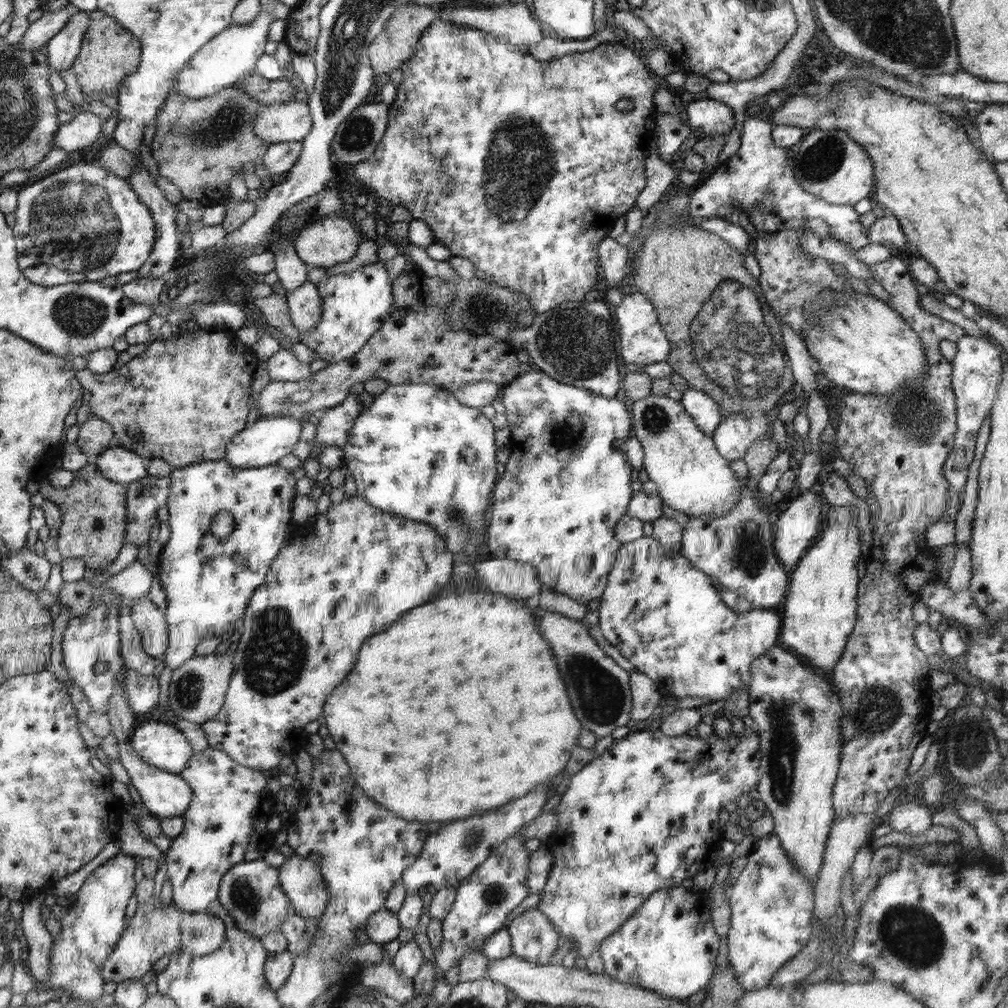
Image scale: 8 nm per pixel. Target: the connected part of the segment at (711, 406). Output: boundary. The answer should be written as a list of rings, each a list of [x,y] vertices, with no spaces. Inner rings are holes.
[[[692,387],[682,390],[682,398],[679,401],[695,419],[695,423],[708,436],[713,437],[714,431],[719,427],[724,417],[719,403],[713,397],[708,396],[708,393]]]

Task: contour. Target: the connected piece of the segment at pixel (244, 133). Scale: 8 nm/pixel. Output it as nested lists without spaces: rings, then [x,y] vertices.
[[[228,87],[208,98],[192,100],[171,94],[156,116],[156,134],[151,153],[159,168],[159,176],[168,178],[182,191],[186,201],[198,200],[200,205],[222,205],[225,215],[221,225],[227,234],[236,232],[258,210],[248,199],[236,202],[230,190],[231,180],[242,176],[242,166],[265,155],[270,144],[254,133],[256,117],[263,107],[260,102]]]

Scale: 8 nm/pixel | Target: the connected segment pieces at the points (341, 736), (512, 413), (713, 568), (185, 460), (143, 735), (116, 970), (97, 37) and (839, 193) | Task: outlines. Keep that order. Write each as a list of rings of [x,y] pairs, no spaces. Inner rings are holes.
[[[481,589],[456,596],[441,593],[436,598],[438,600],[434,602],[412,608],[412,611],[398,619],[394,626],[391,625],[384,632],[367,638],[368,644],[363,644],[364,652],[360,652],[360,660],[356,662],[356,672],[352,672],[352,676],[348,676],[348,680],[344,680],[344,684],[340,684],[340,688],[336,688],[332,696],[328,696],[328,708],[324,708],[323,716],[330,730],[329,734],[336,742],[336,750],[348,756],[348,764],[352,764],[352,772],[356,772],[355,780],[360,780],[358,785],[364,792],[376,802],[384,804],[384,808],[392,808],[392,813],[396,816],[423,823],[462,820],[476,814],[484,814],[488,810],[496,810],[516,798],[526,796],[536,784],[550,782],[556,772],[560,774],[570,760],[570,752],[578,746],[578,734],[583,725],[581,721],[578,722],[572,710],[572,704],[566,694],[566,684],[558,672],[554,654],[548,642],[542,638],[543,633],[540,632],[535,613],[532,612],[534,601],[487,594]]]
[[[524,368],[522,374],[512,380],[511,383],[502,385],[504,392],[502,402],[505,406],[505,415],[508,421],[507,432],[504,435],[510,449],[510,457],[506,462],[506,470],[496,483],[495,495],[493,497],[494,505],[492,506],[492,518],[488,526],[487,547],[490,548],[492,557],[504,558],[512,561],[522,562],[534,567],[542,577],[546,586],[559,592],[561,596],[568,596],[578,600],[580,604],[587,605],[591,601],[601,597],[607,588],[607,580],[610,578],[612,568],[618,561],[619,549],[622,542],[616,537],[615,528],[624,515],[630,511],[630,502],[634,490],[630,488],[632,482],[632,467],[627,459],[626,442],[630,436],[633,416],[630,416],[628,408],[624,406],[625,401],[619,397],[602,396],[599,393],[592,392],[586,388],[576,388],[575,385],[567,385],[558,381],[555,377],[548,376],[546,372],[540,369]]]
[[[747,477],[741,484],[739,503],[726,516],[704,519],[689,516],[690,523],[683,529],[683,547],[680,554],[688,558],[695,568],[711,578],[718,579],[718,587],[726,587],[736,592],[754,610],[772,610],[780,604],[786,590],[789,590],[788,574],[782,568],[776,548],[772,548],[772,530],[768,514],[760,510],[758,502],[748,490]]]
[[[196,328],[186,335],[151,341],[144,353],[127,362],[117,373],[94,374],[90,368],[80,370],[78,381],[91,394],[91,412],[108,421],[114,429],[114,444],[144,458],[165,460],[175,469],[225,458],[228,443],[245,429],[249,418],[250,382],[256,366],[258,360],[251,347],[240,344],[234,334]]]
[[[156,717],[136,727],[131,743],[148,764],[172,774],[186,770],[186,764],[195,754],[193,744],[184,736],[183,731],[177,726],[170,726],[170,721],[163,718]]]
[[[153,896],[146,904],[135,905],[132,920],[124,940],[115,944],[115,950],[102,966],[102,975],[112,982],[142,979],[157,966],[159,958],[175,954],[176,951],[190,951],[193,955],[207,955],[218,951],[227,939],[227,925],[218,916],[206,912],[184,912],[171,902],[162,902],[164,908],[156,907]]]
[[[98,9],[90,11],[89,15],[91,23],[73,70],[80,80],[82,93],[86,94],[88,100],[100,101],[104,97],[116,96],[127,76],[138,71],[142,62],[142,42],[139,37],[128,32],[115,17]]]
[[[813,129],[799,142],[796,154],[796,180],[808,194],[818,196],[832,205],[854,207],[864,198],[868,198],[874,188],[873,160],[865,148],[850,138],[846,132],[836,130]]]

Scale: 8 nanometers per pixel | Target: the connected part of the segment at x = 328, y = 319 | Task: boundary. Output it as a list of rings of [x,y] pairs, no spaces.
[[[381,262],[371,263],[351,273],[325,275],[316,285],[321,294],[323,313],[315,326],[299,335],[299,342],[309,346],[316,358],[337,363],[354,358],[368,340],[383,326],[392,308],[393,284]]]

